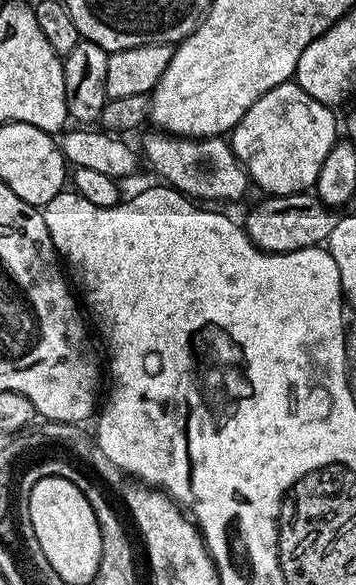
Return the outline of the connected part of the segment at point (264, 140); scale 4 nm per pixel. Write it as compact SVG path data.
M297 82L281 83L276 89L268 89L240 117L234 130L229 132L228 142L255 188L266 191L262 193L270 197L301 195L313 188L324 157L339 142L340 123L334 120L334 114L331 108L316 101L316 97L304 93Z

